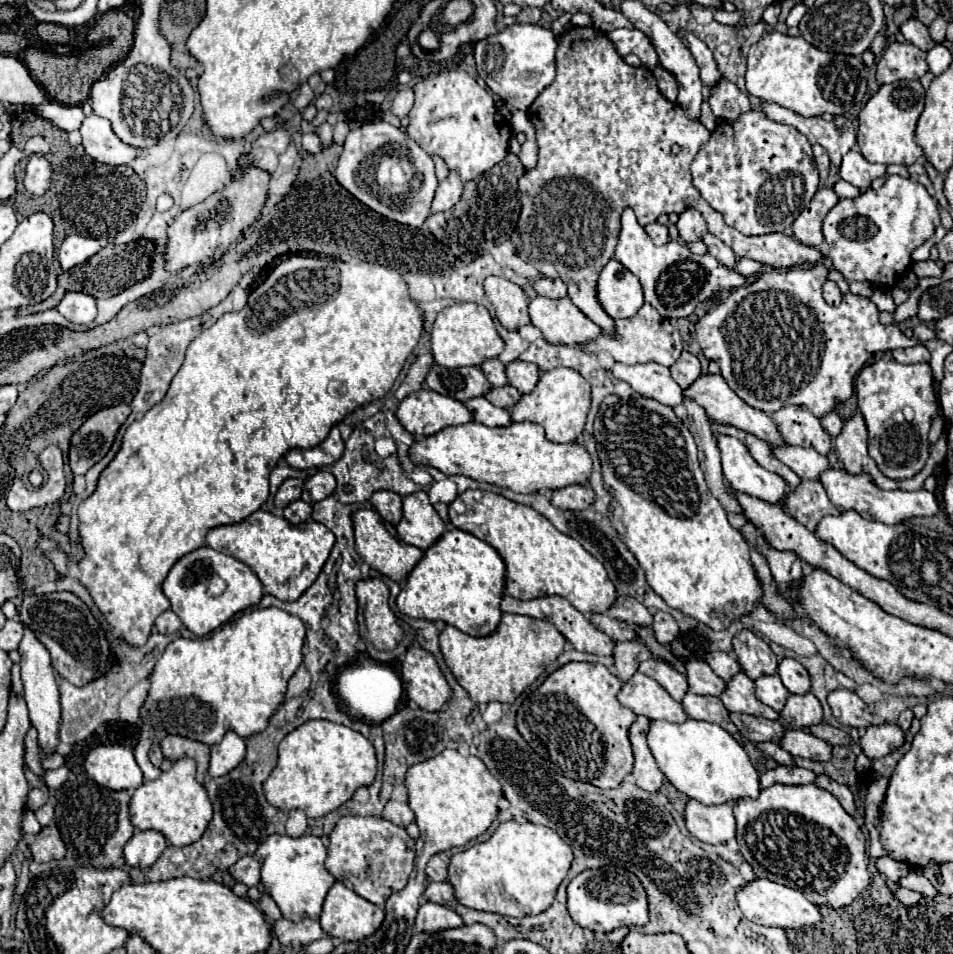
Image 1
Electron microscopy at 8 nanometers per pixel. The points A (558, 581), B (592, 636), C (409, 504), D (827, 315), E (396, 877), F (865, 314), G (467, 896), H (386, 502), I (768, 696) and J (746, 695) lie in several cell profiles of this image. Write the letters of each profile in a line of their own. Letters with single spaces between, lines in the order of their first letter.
A
B
C
D F
E
G
H
I
J

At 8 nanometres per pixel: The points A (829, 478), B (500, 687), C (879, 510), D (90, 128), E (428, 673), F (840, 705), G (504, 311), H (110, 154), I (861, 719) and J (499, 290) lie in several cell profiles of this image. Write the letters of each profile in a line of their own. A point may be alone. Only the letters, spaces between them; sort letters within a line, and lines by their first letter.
A C
B
D H
E
F I
G J

